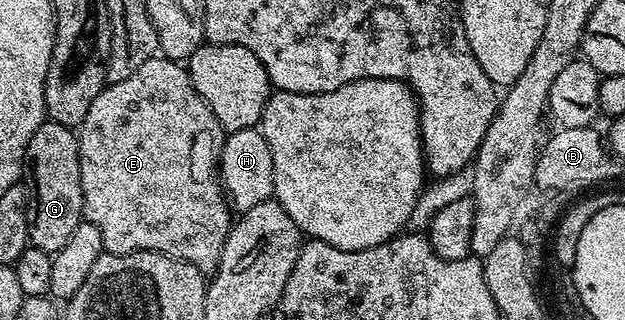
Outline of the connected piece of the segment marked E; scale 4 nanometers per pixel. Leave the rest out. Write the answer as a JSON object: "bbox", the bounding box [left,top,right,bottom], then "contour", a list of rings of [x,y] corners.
{"bbox":[78,55,234,275],"contour":[[[157,55],[146,59],[130,79],[122,79],[122,83],[105,84],[104,90],[90,103],[90,111],[86,111],[86,119],[78,126],[78,140],[80,142],[80,178],[82,179],[82,199],[84,200],[83,220],[94,223],[98,231],[102,231],[102,243],[106,253],[161,253],[174,259],[182,259],[205,275],[215,274],[222,247],[228,238],[228,230],[234,224],[233,214],[230,212],[229,202],[226,200],[222,178],[220,176],[220,152],[224,146],[226,130],[220,126],[218,119],[210,111],[210,107],[194,91],[190,83],[187,68],[181,62],[171,61],[168,57]]]}

